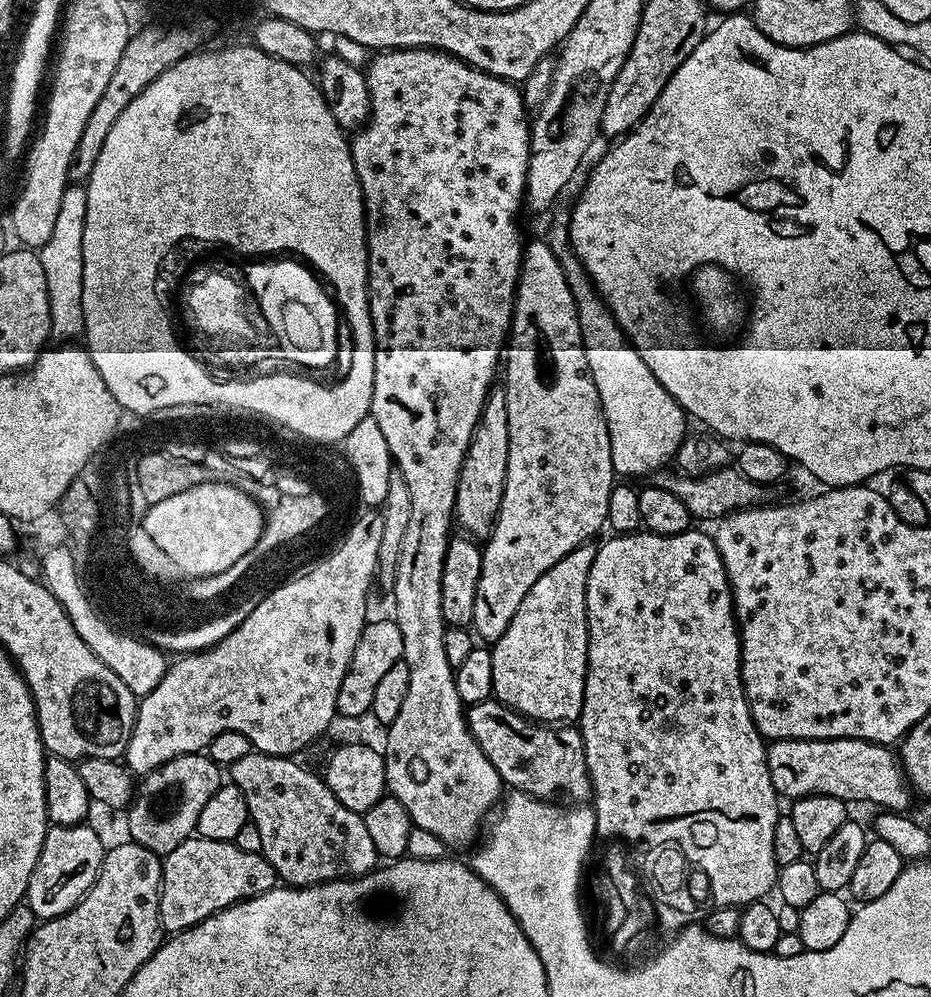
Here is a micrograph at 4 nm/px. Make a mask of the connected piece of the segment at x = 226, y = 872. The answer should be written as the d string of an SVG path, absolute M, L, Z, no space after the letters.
M191 835L163 857L160 869L160 927L165 933L185 932L218 910L277 887L274 866L259 852L238 850L231 840Z

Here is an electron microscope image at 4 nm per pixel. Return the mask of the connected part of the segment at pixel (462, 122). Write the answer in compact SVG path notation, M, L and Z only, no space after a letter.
M390 48L377 51L366 65L366 75L372 113L368 116L368 123L351 137L350 147L352 161L360 179L360 193L364 195L368 238L368 309L376 339L374 394L370 415L375 422L378 422L395 467L402 474L402 478L406 478L406 486L410 490L410 522L406 529L406 538L402 538L402 554L398 558L394 586L390 589L390 596L396 603L394 619L398 630L402 630L403 660L406 666L410 666L410 686L406 690L402 710L398 710L398 718L394 718L394 722L387 725L389 738L383 752L384 765L387 791L396 796L398 802L402 802L402 806L406 806L413 825L434 834L445 846L452 846L452 844L468 844L472 839L475 841L481 835L486 817L502 800L500 775L498 770L494 770L490 758L482 754L482 746L478 746L474 734L470 734L466 705L458 698L456 673L446 658L444 641L446 625L442 618L442 566L446 562L448 541L454 532L458 474L462 470L470 438L478 426L482 406L494 387L492 379L495 376L497 379L498 369L502 364L502 349L512 327L516 285L520 283L520 263L524 257L526 243L525 237L520 237L520 212L522 213L528 173L530 112L525 105L521 89L513 81L486 74L470 66L465 60L459 60L458 57L451 56L448 52L440 52L436 48Z

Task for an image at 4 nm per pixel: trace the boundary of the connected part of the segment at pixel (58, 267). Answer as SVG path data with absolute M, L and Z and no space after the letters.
M80 182L69 183L62 194L62 206L58 206L58 219L54 221L54 234L50 242L38 249L42 270L46 273L46 290L50 298L51 335L80 336L84 331L84 307L82 306L82 234L86 222L87 187Z

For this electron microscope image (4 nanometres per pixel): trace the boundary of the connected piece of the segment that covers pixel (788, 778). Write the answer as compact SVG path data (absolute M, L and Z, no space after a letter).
M820 739L820 740L773 740L767 745L770 782L781 796L789 801L801 796L833 796L845 802L865 800L877 804L877 809L889 812L907 813L910 788L904 778L899 757L887 745L870 743L864 739Z

